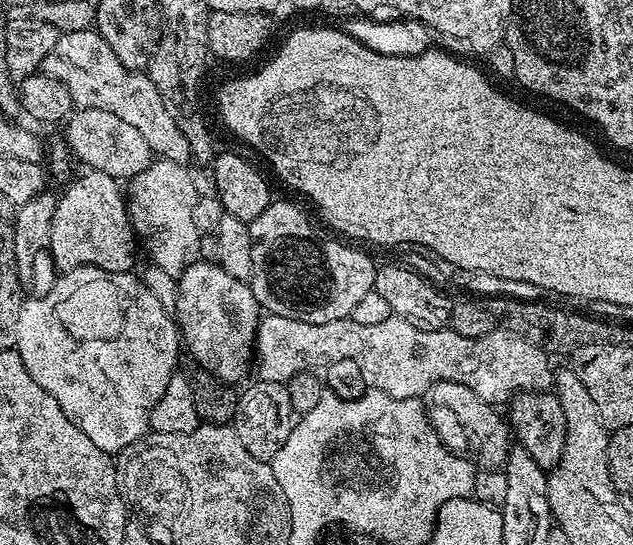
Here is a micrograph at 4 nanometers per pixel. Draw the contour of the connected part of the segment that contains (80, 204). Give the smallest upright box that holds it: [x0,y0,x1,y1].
[48,169,135,273]

